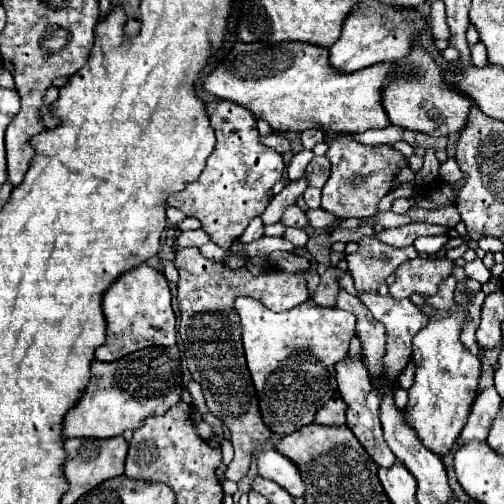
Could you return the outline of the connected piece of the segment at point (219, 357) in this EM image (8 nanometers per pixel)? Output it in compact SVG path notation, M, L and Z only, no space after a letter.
M186 247L176 251L174 261L180 281L178 281L178 305L180 305L180 337L184 341L184 355L192 379L200 383L204 397L208 401L210 413L216 415L230 429L230 443L234 445L234 461L228 465L226 479L238 483L246 477L250 469L250 459L254 451L266 443L272 433L264 425L256 391L246 367L242 329L238 313L234 309L236 297L246 296L258 299L272 311L288 311L310 299L306 289L306 277L302 271L286 273L280 269L268 269L262 275L252 275L246 267L230 269L224 263L210 261L202 257L200 249Z

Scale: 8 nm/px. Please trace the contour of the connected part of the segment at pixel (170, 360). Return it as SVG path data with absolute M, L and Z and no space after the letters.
M146 347L114 363L92 363L92 383L84 397L64 417L64 437L108 439L126 429L138 429L144 419L164 415L180 401L182 371L178 347Z

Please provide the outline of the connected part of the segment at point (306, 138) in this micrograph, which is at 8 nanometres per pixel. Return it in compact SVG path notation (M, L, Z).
M308 129L308 131L302 133L304 149L312 149L320 141L324 141L324 131L320 131L320 129Z

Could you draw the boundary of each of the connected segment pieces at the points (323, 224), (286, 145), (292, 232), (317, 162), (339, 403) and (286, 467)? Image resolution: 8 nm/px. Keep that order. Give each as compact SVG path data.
M310 209L306 215L308 215L308 221L314 229L328 229L328 227L340 223L338 217L332 217L332 213L328 213L324 209L314 209L314 211Z
M270 133L268 137L260 137L260 141L262 141L262 145L266 145L270 149L276 149L280 155L290 151L290 141L280 133Z
M288 227L284 233L284 239L292 241L296 247L304 247L308 243L308 233L304 229L290 229Z
M324 155L314 157L306 167L306 181L310 187L322 189L324 183L328 181L328 175L330 175L330 161Z
M340 395L330 399L318 413L316 413L318 425L346 425L346 403Z
M264 451L258 455L258 471L264 479L270 479L284 487L292 497L304 495L304 481L298 473L298 467L292 465L288 457L282 457L278 451Z

